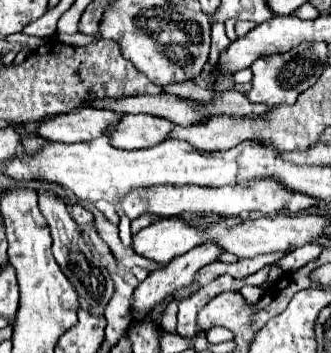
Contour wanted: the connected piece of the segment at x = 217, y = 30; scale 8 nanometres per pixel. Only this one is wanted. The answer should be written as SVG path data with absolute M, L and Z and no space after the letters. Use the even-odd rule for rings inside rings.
M213 23L213 29L211 29L211 55L209 55L211 73L217 73L217 65L219 65L221 51L225 51L227 45L229 45L229 39L225 35L223 23Z

